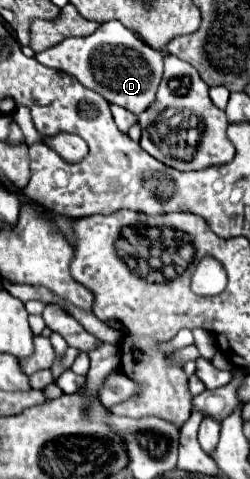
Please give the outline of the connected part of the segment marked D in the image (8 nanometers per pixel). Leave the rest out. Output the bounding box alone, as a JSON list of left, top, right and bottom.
[35,21,163,115]

